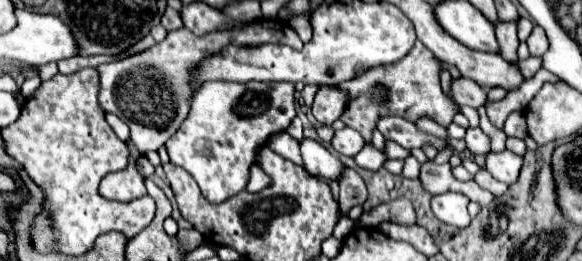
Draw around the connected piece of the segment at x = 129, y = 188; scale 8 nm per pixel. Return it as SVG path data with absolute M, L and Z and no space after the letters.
M129 140L129 150L131 150L131 160L129 160L129 168L123 172L113 172L107 174L101 180L99 192L101 196L109 198L109 200L117 200L117 202L131 202L135 198L141 198L147 194L145 184L143 184L143 176L137 172L136 161L139 158L137 148L133 146L133 142Z

